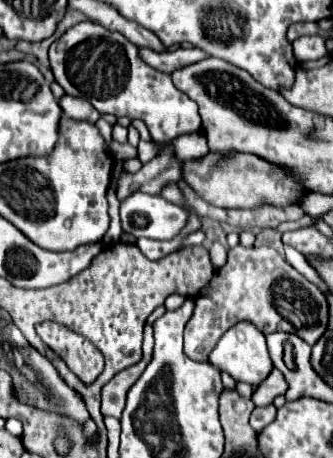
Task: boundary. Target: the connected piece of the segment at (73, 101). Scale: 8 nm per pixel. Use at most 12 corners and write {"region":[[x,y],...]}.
{"region":[[63,95],[59,107],[71,119],[95,123],[99,111],[87,99]]}

